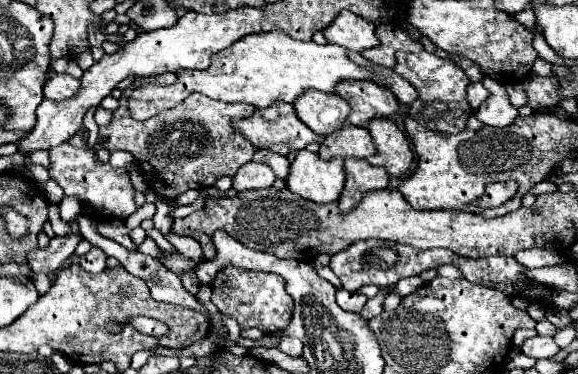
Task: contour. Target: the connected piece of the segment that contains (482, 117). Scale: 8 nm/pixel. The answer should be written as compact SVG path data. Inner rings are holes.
M489 77L483 79L483 85L491 95L475 111L475 117L481 123L491 125L491 127L507 127L519 115L519 111L517 111L517 107L511 105L505 85L501 85L501 83L497 83L495 79L489 79Z

